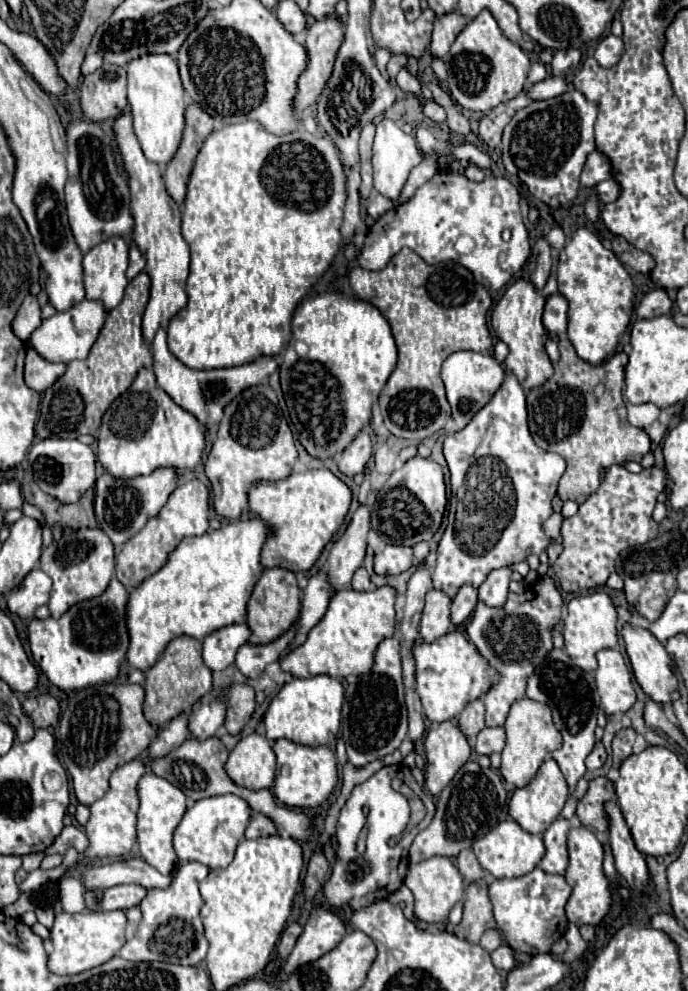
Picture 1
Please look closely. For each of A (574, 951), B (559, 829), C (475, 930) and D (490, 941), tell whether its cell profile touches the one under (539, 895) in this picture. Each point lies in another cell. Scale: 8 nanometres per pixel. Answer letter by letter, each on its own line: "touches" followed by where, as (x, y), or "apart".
A: touches (565, 929)
B: touches (550, 872)
C: touches (491, 904)
D: touches (499, 932)

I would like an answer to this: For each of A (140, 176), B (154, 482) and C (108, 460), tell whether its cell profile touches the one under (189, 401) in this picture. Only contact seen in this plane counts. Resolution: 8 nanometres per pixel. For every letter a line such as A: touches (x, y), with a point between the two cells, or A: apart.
A: touches (156, 332)
B: apart
C: touches (175, 401)

